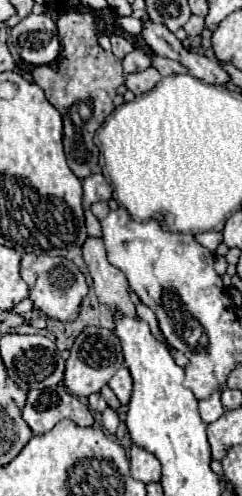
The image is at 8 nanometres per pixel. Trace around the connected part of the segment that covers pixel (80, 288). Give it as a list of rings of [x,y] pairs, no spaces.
[[[26,254],[20,264],[20,274],[24,282],[30,286],[30,300],[34,302],[34,310],[60,322],[72,322],[74,318],[78,318],[78,306],[82,306],[82,298],[86,298],[88,294],[88,284],[86,276],[78,270],[78,266],[72,260],[60,256],[50,258],[46,254]]]

